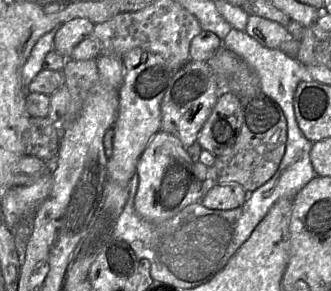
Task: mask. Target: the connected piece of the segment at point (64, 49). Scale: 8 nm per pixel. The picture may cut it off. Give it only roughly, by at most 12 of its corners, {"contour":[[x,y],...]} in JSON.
{"contour":[[76,17],[56,27],[54,48],[66,59],[94,29]]}

